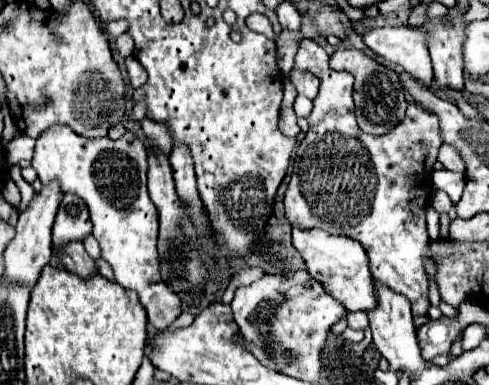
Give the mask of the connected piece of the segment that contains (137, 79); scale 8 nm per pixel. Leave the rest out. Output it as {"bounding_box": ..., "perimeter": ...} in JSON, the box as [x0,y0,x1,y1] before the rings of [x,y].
{"bounding_box":[124,57,146,87],"perimeter":[[[126,57],[124,65],[126,65],[128,79],[130,79],[130,85],[132,87],[138,87],[138,85],[144,85],[146,83],[146,71],[144,71],[144,67],[138,65],[136,57]]]}

